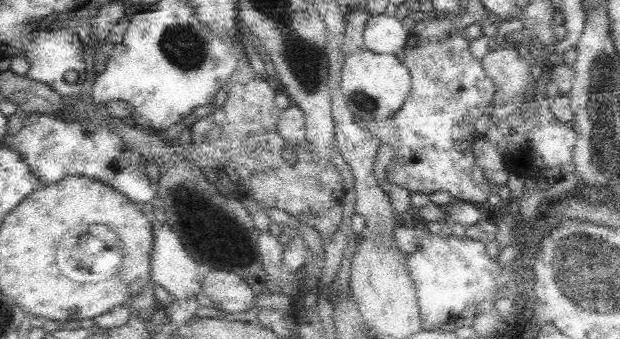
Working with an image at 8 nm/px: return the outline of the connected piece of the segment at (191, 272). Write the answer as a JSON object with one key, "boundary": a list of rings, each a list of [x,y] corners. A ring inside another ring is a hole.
{"boundary":[[[152,221],[153,226],[153,247],[151,247],[151,270],[152,282],[160,285],[167,293],[175,296],[177,300],[183,300],[192,296],[197,296],[202,291],[204,275],[197,275],[197,261],[193,261],[193,257],[185,251],[179,235],[169,227],[169,225],[161,225],[159,221]]]}

